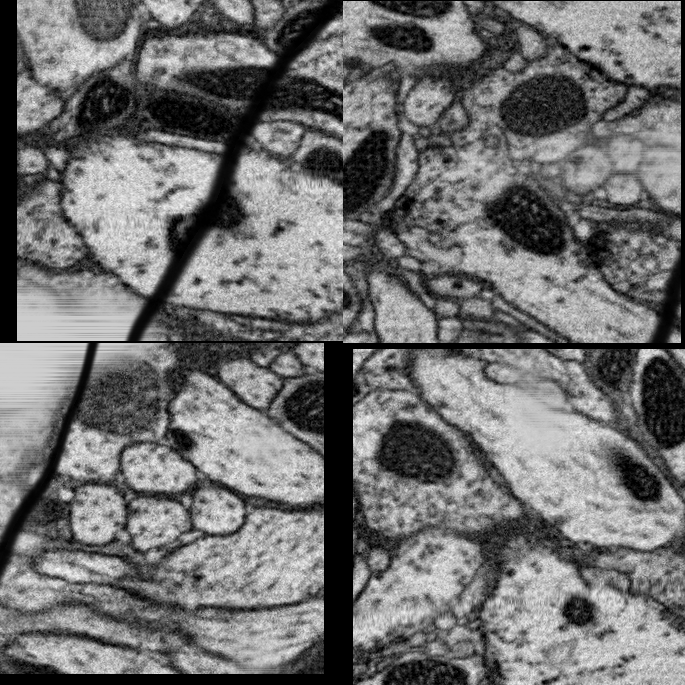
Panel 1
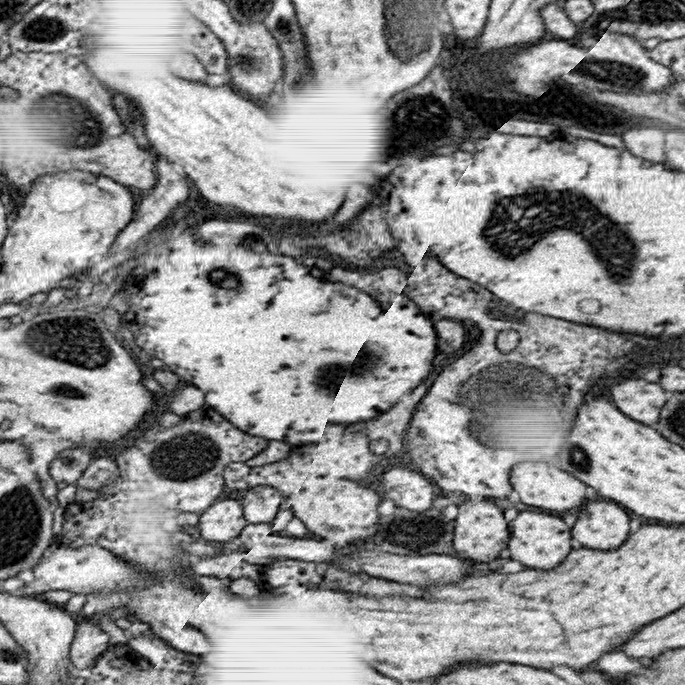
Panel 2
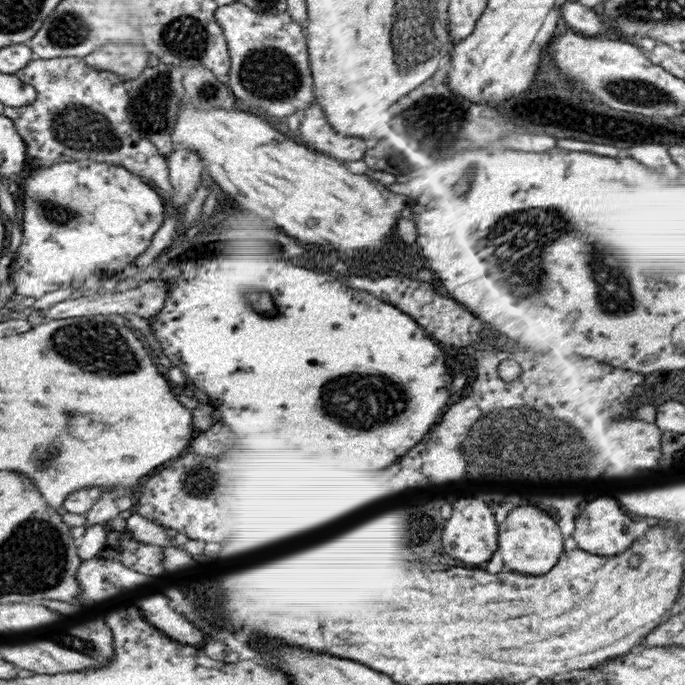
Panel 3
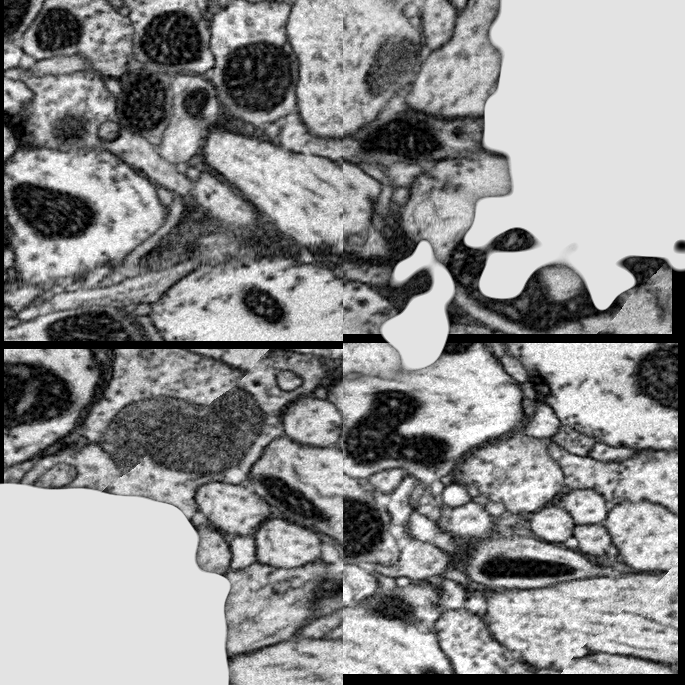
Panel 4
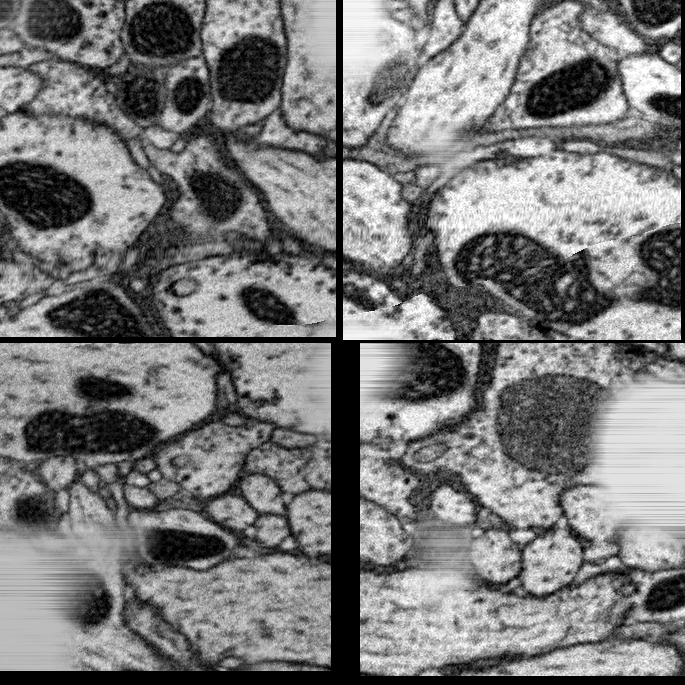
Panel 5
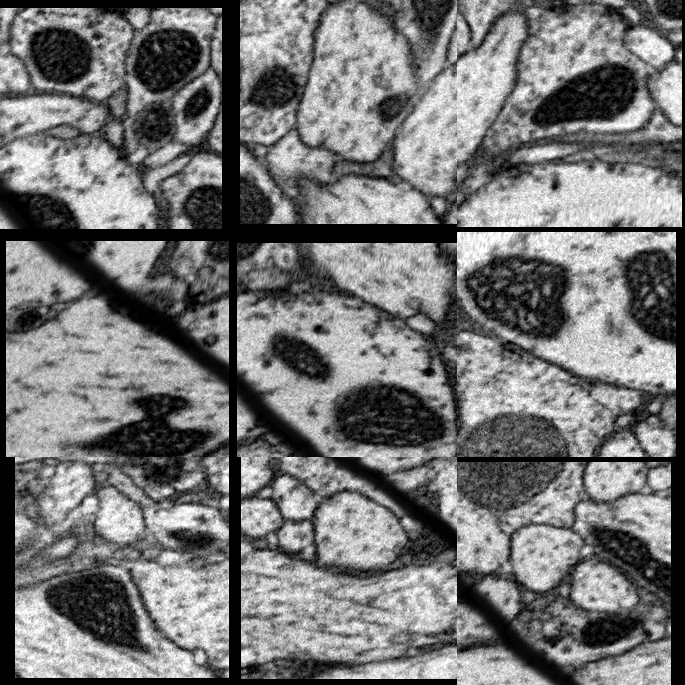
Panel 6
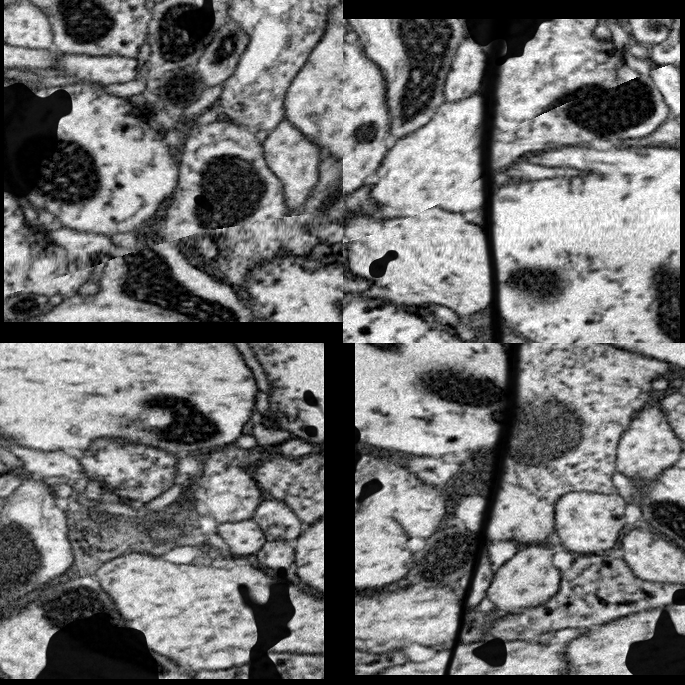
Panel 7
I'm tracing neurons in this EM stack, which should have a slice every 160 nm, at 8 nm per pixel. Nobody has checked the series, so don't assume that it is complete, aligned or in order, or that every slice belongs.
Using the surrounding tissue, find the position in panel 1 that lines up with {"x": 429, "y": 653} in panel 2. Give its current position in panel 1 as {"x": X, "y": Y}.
{"x": 39, "y": 640}

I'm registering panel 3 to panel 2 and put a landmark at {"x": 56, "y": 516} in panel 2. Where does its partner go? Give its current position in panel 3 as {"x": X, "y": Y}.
{"x": 74, "y": 539}

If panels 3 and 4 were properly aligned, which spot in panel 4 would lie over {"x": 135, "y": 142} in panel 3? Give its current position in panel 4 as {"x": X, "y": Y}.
{"x": 121, "y": 138}

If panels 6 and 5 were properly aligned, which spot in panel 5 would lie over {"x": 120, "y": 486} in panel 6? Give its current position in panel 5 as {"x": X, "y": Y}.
{"x": 96, "y": 488}

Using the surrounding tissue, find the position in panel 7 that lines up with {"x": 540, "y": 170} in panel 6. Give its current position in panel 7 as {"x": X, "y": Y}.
{"x": 541, "y": 176}

